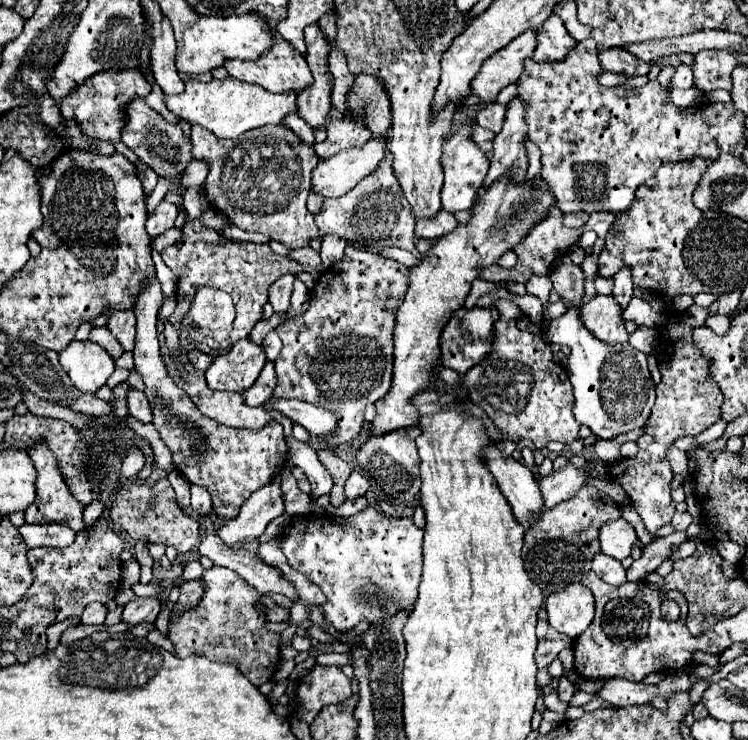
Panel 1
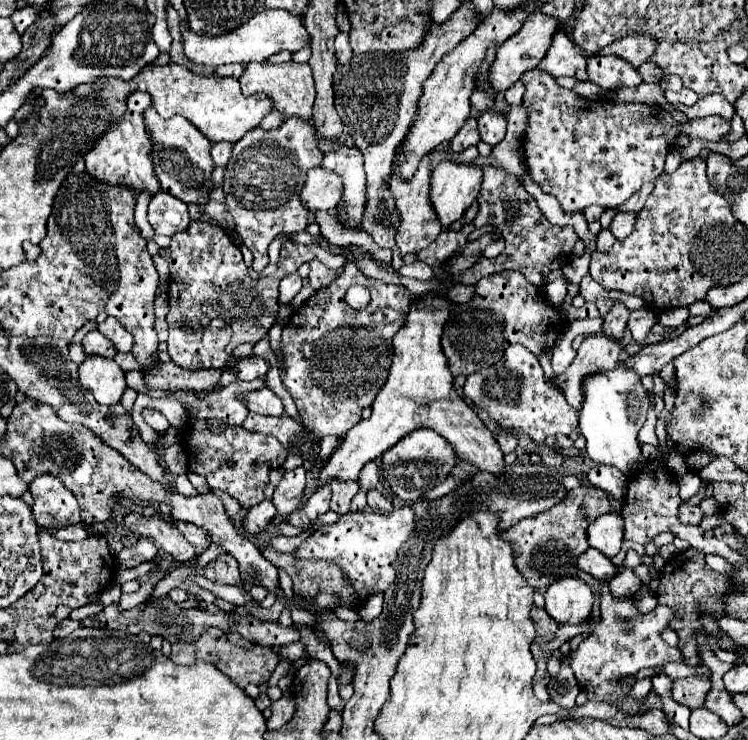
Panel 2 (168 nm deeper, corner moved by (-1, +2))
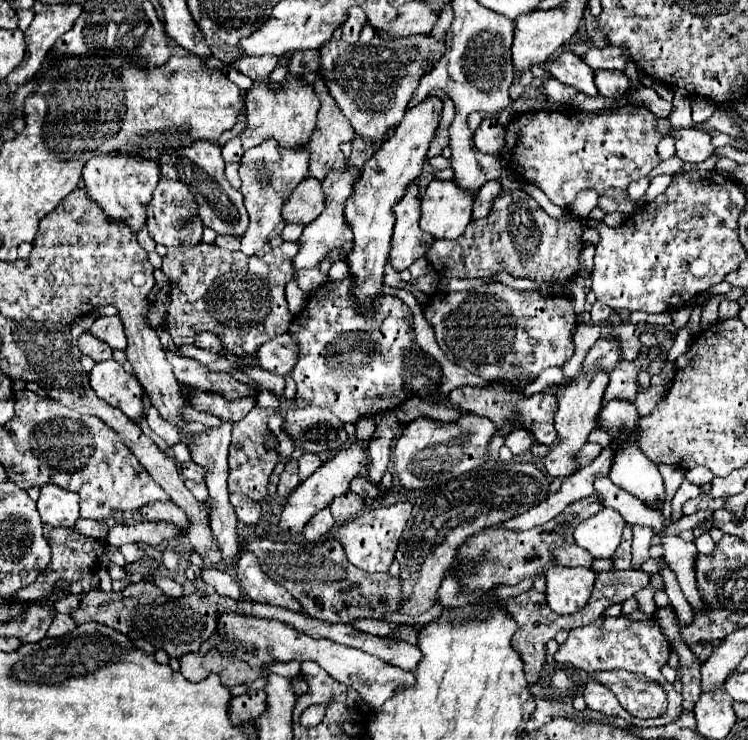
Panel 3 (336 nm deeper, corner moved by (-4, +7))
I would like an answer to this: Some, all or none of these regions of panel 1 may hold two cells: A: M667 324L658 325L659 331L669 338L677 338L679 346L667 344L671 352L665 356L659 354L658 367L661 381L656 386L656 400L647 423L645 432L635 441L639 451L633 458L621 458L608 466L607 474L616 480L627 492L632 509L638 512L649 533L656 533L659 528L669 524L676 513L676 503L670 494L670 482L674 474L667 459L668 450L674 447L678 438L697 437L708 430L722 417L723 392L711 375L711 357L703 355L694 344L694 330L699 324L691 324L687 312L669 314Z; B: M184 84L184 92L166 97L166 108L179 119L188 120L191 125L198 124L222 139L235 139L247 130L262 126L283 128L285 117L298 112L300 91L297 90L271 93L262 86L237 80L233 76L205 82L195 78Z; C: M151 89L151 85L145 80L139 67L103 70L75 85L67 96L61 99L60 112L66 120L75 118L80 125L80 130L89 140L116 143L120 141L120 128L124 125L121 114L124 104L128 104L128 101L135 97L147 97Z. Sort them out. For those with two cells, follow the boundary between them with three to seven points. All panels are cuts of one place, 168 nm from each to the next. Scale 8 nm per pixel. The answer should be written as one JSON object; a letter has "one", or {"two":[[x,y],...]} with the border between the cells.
{"A":"one","B":"one","C":"one"}

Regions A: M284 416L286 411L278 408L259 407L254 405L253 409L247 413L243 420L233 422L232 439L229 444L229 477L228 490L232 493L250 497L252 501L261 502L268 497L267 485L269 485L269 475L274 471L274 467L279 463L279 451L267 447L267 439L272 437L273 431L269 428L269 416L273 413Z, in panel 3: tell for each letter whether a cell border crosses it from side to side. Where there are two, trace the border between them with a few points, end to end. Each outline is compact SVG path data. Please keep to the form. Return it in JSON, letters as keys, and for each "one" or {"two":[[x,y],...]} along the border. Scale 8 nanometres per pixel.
{"A":"one"}

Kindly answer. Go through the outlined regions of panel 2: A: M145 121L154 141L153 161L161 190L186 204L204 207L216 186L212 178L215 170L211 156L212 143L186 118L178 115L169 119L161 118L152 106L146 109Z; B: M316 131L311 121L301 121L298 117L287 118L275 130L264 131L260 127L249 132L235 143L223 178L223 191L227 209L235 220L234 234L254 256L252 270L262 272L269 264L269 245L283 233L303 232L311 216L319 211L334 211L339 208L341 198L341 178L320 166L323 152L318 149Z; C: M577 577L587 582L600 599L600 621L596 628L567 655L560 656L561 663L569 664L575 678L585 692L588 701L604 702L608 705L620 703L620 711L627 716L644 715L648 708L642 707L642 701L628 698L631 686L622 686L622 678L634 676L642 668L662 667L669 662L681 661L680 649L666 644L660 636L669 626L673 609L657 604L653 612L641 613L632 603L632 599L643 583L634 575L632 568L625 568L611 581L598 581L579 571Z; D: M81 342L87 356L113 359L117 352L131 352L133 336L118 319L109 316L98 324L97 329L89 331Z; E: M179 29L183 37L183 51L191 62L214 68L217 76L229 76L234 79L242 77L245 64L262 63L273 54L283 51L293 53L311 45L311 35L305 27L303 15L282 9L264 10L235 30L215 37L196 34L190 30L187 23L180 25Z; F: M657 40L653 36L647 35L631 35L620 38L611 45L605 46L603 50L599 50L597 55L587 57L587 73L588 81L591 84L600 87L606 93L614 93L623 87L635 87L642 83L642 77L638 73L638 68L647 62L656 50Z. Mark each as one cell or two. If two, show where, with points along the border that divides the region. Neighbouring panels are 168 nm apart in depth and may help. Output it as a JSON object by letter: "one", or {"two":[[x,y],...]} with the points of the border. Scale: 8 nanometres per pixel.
{"A":"one","B":{"two":[[319,166],[312,167],[306,173],[303,186],[299,191],[299,199],[310,216]]},"C":{"two":[[609,581],[608,589],[614,596],[617,598],[629,597],[631,599]]},"D":{"two":[[96,329],[108,340],[117,351]]},"E":{"two":[[242,65],[240,63],[227,63],[214,68]]},"F":{"two":[[596,56],[617,56],[637,69]]}}

